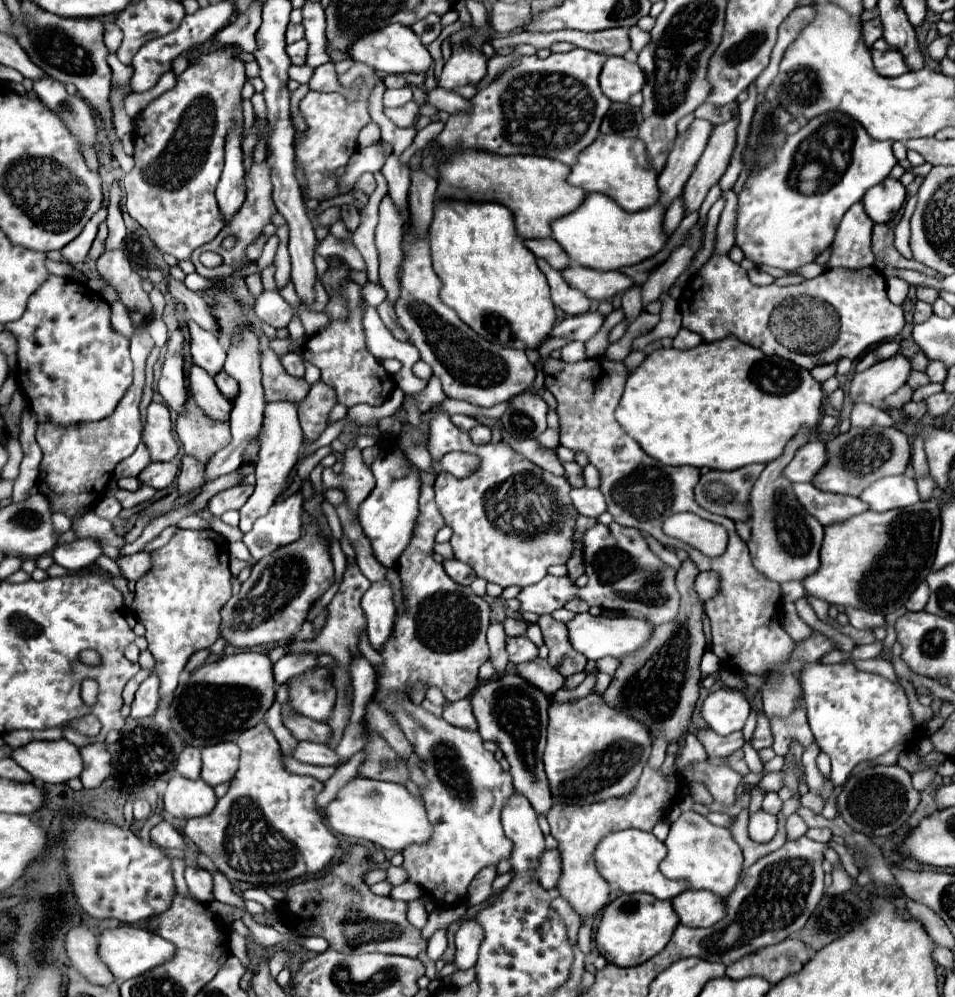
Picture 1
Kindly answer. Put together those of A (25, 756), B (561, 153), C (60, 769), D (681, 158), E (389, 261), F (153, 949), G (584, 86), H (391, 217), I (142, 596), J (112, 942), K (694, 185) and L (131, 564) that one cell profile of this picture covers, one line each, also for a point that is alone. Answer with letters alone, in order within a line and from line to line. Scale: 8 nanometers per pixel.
A C
B G
D
E H
F J
I
K
L

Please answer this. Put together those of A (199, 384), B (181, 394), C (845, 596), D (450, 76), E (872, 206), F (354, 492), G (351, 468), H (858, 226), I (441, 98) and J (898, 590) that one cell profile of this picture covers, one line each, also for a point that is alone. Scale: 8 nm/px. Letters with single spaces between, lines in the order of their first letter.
A
B
C J
D
E
F G
H
I

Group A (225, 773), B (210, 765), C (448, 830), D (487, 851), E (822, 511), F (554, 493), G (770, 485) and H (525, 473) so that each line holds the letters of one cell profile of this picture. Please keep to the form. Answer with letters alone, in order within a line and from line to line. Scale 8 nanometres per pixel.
A B
C D
E
F H
G

